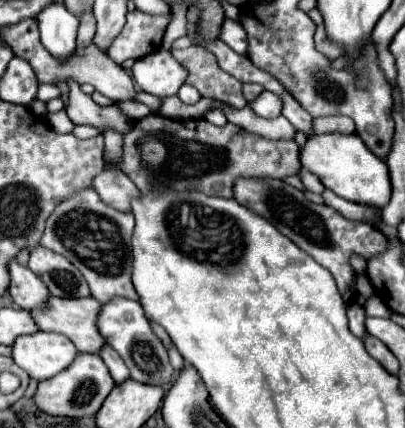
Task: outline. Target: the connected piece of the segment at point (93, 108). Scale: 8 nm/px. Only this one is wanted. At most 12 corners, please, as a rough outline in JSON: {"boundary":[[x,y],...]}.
{"boundary":[[76,82],[70,84],[66,114],[102,134],[126,134],[134,118],[118,104],[98,106]]}

